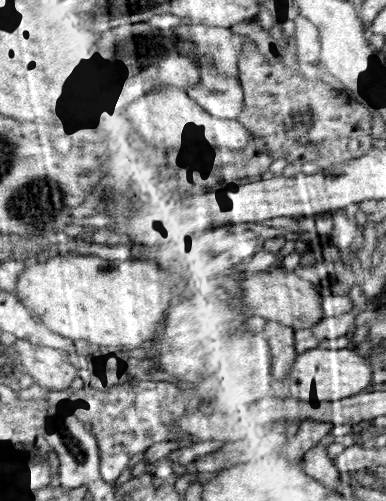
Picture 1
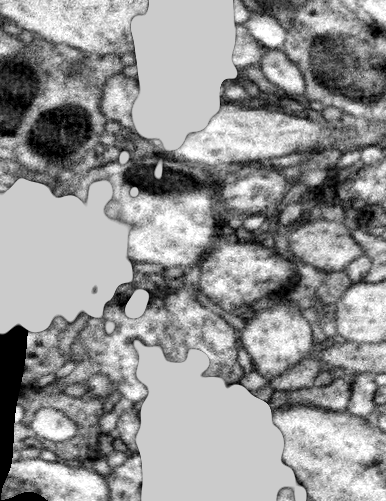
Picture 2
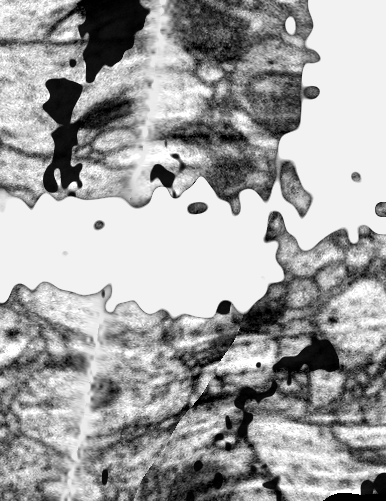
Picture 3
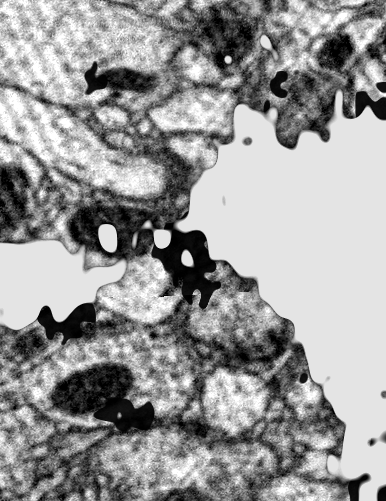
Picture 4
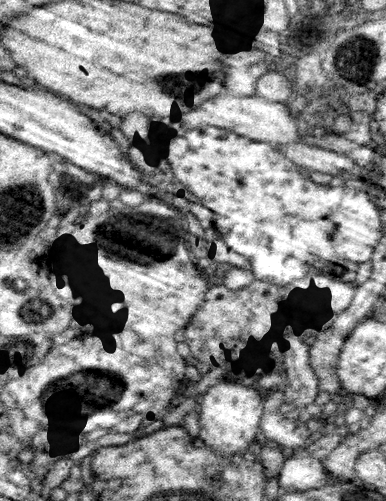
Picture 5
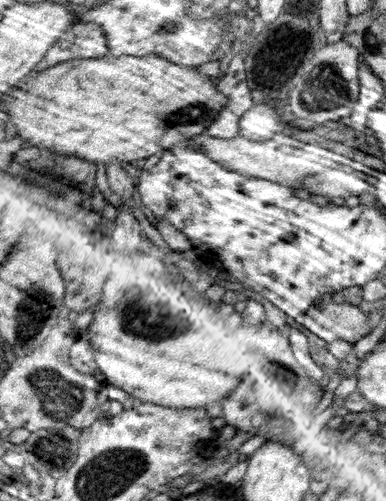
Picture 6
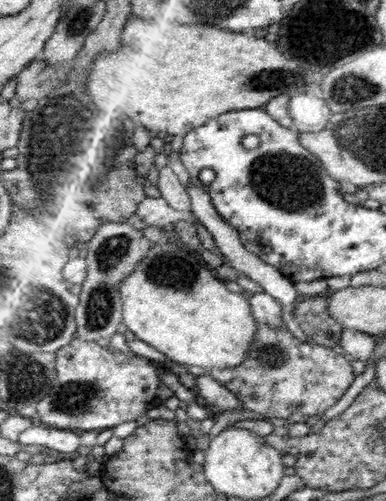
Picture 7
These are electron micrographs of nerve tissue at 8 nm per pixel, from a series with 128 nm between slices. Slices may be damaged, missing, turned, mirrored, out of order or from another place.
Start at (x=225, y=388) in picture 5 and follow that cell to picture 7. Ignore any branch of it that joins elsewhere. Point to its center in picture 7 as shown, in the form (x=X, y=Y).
(x=239, y=464)

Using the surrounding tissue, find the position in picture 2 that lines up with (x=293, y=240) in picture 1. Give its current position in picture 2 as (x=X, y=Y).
(x=326, y=180)

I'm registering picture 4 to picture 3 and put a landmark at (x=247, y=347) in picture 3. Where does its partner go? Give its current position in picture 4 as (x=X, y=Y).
(x=238, y=376)

